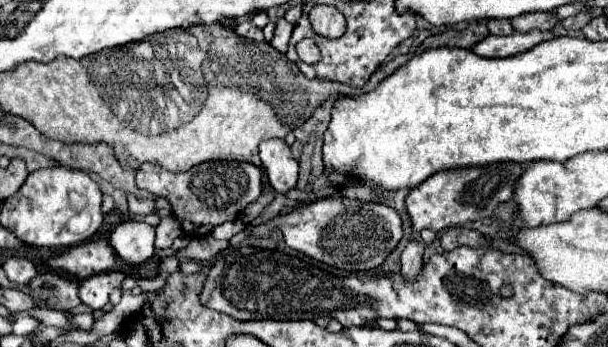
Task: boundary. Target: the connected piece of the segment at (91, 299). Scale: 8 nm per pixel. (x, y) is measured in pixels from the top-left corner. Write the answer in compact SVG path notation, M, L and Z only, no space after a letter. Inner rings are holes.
M117 269L91 275L91 277L81 281L81 285L79 285L79 299L85 305L89 305L91 309L101 309L103 305L109 303L109 293L113 289L119 289L121 283L125 281L125 277L127 275L117 271Z

